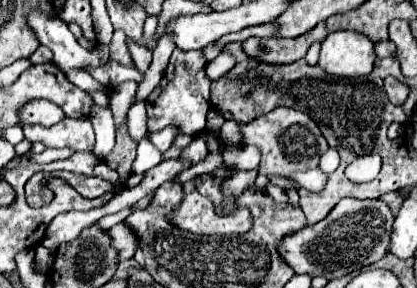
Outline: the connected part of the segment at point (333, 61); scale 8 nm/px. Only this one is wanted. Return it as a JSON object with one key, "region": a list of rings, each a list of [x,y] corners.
{"region":[[[338,30],[328,34],[322,42],[318,66],[332,76],[366,76],[372,72],[376,54],[374,42],[350,30]]]}

